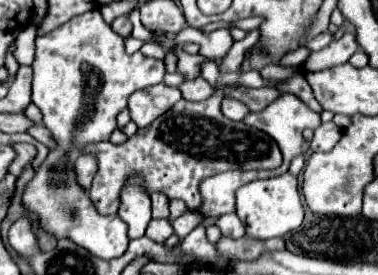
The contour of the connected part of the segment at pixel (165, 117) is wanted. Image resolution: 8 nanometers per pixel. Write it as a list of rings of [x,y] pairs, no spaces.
[[[220,92],[214,94],[212,98],[204,100],[204,102],[188,102],[188,100],[180,100],[176,102],[166,114],[162,114],[160,118],[156,118],[156,122],[152,122],[146,128],[140,128],[132,138],[128,138],[124,144],[114,146],[112,142],[98,142],[98,144],[90,144],[84,152],[96,152],[98,156],[98,172],[94,176],[92,188],[90,188],[90,198],[96,204],[100,214],[116,214],[118,206],[120,206],[120,192],[126,186],[126,180],[132,176],[140,176],[144,182],[144,190],[148,194],[152,192],[162,192],[168,196],[168,200],[182,200],[186,204],[188,210],[198,210],[202,204],[202,196],[200,196],[200,180],[214,176],[216,172],[226,172],[226,170],[270,170],[270,168],[278,168],[282,164],[282,152],[278,148],[278,144],[264,134],[262,130],[250,128],[244,122],[234,122],[228,120],[222,112],[220,112]]]

